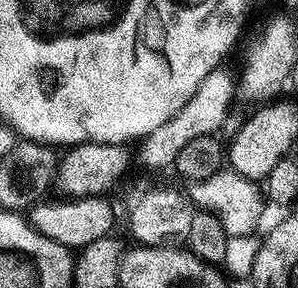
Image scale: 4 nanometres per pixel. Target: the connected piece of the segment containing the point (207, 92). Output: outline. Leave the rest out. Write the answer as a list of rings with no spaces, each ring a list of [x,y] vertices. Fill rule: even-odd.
[[[227,67],[214,69],[205,79],[201,79],[201,87],[193,91],[193,99],[173,115],[173,119],[165,119],[157,131],[142,138],[143,145],[143,165],[147,169],[168,169],[174,166],[177,154],[191,142],[192,139],[201,139],[218,134],[225,123],[226,115],[233,108],[236,93],[237,97],[237,77],[227,70]]]

